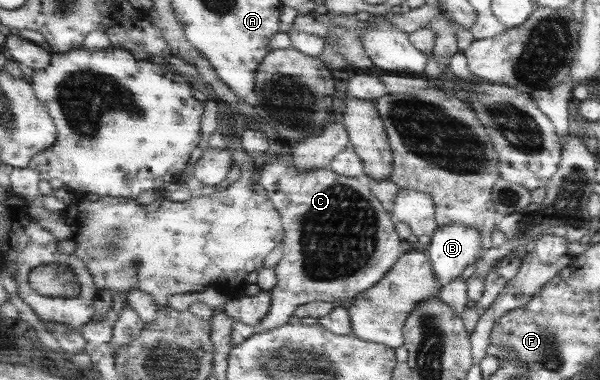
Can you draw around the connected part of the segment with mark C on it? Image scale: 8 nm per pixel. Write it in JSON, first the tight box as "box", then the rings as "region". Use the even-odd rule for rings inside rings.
{"box":[253,156,402,334],"region":[[[277,156],[270,160],[267,160],[264,165],[261,163],[261,167],[258,168],[258,173],[254,177],[256,183],[258,183],[258,187],[262,187],[262,189],[266,190],[266,197],[268,201],[273,205],[273,209],[278,213],[279,222],[283,231],[283,238],[280,240],[280,259],[276,262],[274,268],[275,273],[275,284],[272,286],[272,289],[269,292],[270,297],[270,308],[268,308],[268,312],[266,312],[266,316],[262,317],[262,320],[253,327],[254,334],[262,333],[277,327],[280,327],[284,324],[290,323],[290,317],[292,317],[292,313],[294,313],[294,309],[298,307],[298,305],[305,304],[306,302],[312,301],[323,301],[323,302],[332,302],[335,305],[340,303],[341,301],[355,297],[356,294],[363,292],[365,289],[368,289],[374,285],[374,283],[378,283],[380,279],[382,279],[382,275],[392,267],[392,263],[400,257],[402,253],[402,249],[400,248],[400,239],[394,232],[394,226],[392,220],[389,218],[389,215],[386,211],[384,211],[383,207],[380,205],[380,202],[372,196],[369,191],[369,187],[366,181],[359,178],[353,177],[344,177],[341,175],[336,175],[330,168],[329,165],[324,165],[324,167],[318,167],[316,169],[310,169],[310,171],[302,171],[302,173],[298,173],[296,169],[294,169],[294,163],[292,163],[291,156]]]}

